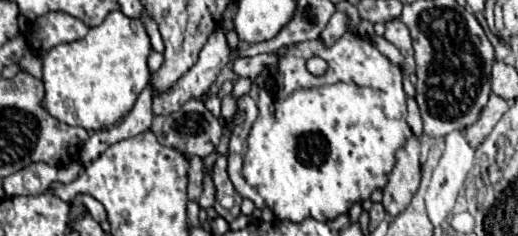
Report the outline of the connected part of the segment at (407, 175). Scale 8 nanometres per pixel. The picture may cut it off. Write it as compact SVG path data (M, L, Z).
M409 138L407 144L397 154L397 164L389 176L389 184L383 188L383 208L389 216L403 212L415 190L419 188L421 166L419 166L419 140Z

